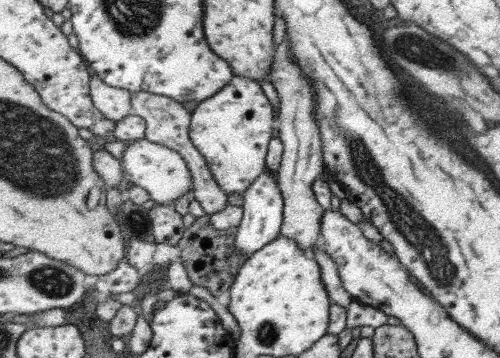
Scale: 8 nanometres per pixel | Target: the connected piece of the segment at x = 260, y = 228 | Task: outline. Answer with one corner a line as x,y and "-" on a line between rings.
267,169
248,190
243,194
244,202
242,207
245,209
243,220
239,225
236,236
235,247
237,251
252,255
272,243
279,235
283,226
283,211
285,199
279,188
279,180
276,171

